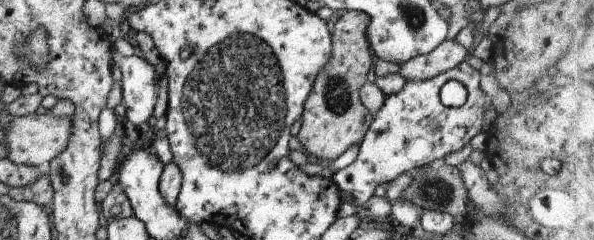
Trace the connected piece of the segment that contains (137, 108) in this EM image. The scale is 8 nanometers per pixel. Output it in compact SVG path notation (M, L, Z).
M111 44L111 64L118 65L122 77L123 100L125 104L125 121L134 125L153 121L153 110L157 102L159 87L155 83L155 68L139 56L125 58L115 51Z

